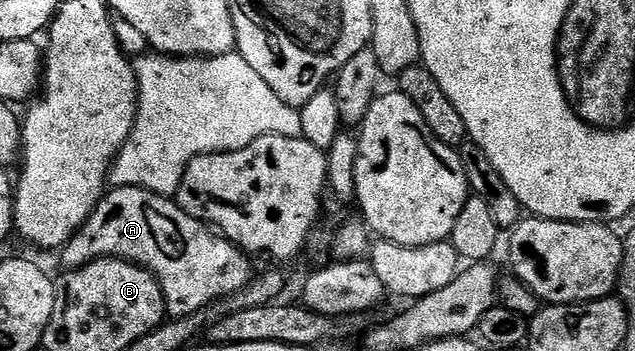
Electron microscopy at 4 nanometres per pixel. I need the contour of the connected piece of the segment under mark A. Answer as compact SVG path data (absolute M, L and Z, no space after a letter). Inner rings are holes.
M116 186L107 189L90 219L66 241L65 246L61 247L61 254L61 269L66 272L78 270L101 258L122 258L126 262L134 263L135 266L142 266L154 275L155 281L162 289L166 313L170 318L183 318L200 308L211 306L221 298L240 292L240 288L244 288L252 277L251 259L233 242L227 242L211 227L188 216L177 201L135 186Z

